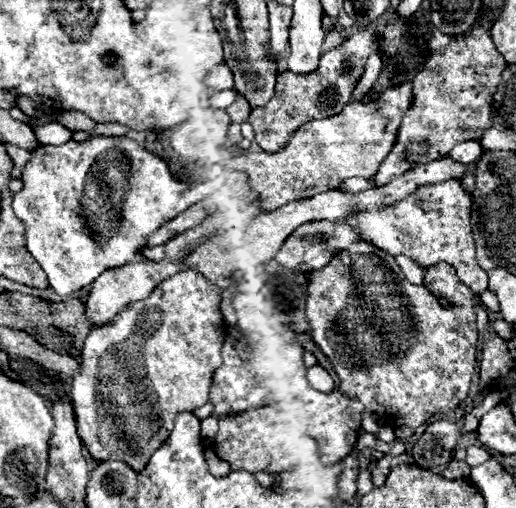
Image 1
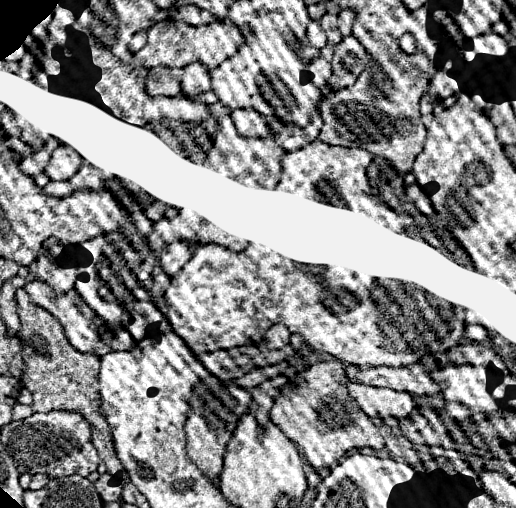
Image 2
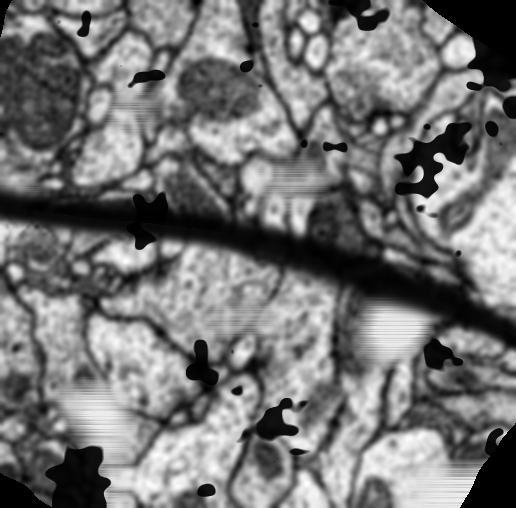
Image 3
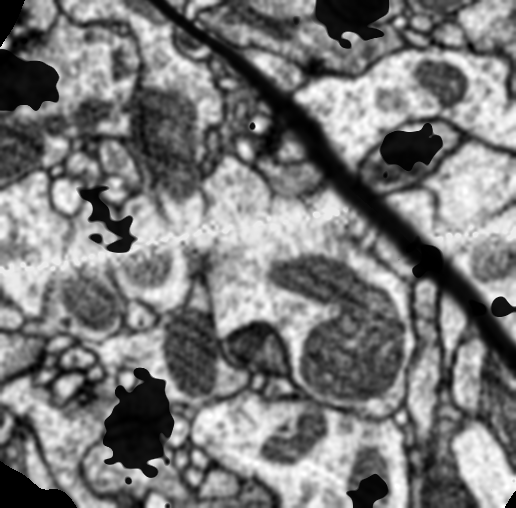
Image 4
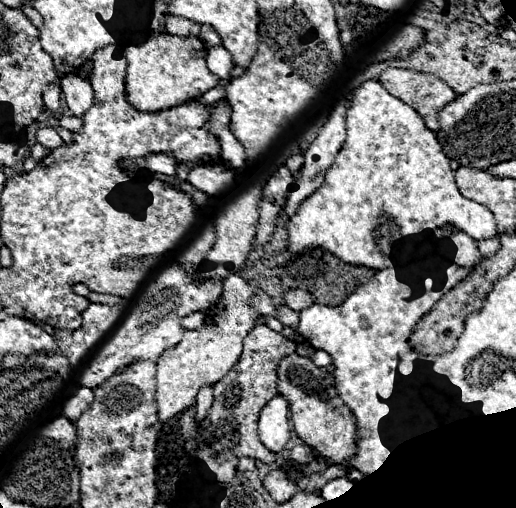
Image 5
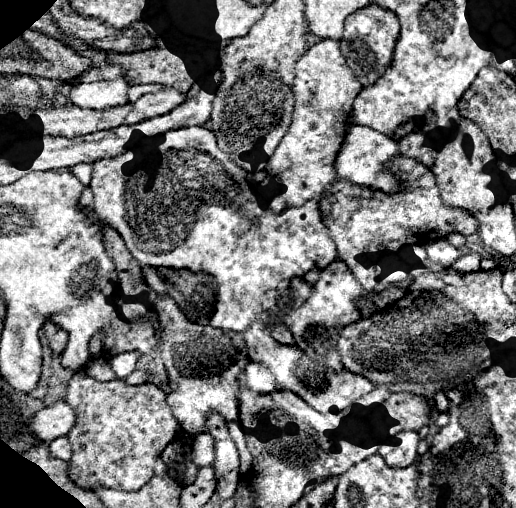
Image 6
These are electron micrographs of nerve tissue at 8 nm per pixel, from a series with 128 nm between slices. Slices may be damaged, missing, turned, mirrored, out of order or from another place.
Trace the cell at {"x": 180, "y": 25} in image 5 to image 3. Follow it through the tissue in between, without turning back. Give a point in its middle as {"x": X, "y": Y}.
{"x": 200, "y": 407}

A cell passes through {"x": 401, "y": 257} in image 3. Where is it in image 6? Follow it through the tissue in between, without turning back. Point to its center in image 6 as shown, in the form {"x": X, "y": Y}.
{"x": 150, "y": 276}

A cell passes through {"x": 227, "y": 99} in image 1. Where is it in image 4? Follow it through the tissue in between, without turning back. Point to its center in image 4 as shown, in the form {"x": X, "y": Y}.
{"x": 199, "y": 457}

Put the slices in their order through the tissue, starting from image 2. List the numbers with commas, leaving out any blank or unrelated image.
2, 4, 6, 3, 1, 5

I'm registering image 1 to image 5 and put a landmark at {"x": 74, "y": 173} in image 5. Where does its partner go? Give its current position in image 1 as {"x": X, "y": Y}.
{"x": 384, "y": 402}

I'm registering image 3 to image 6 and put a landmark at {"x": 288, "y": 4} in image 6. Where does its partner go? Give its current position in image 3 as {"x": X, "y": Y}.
{"x": 342, "y": 479}

